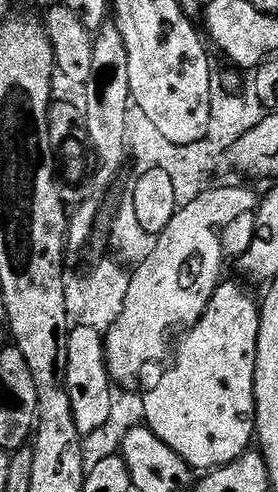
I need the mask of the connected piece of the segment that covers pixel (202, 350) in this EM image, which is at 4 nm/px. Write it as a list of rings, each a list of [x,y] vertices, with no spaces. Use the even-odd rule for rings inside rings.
[[[223,280],[204,315],[181,338],[178,354],[177,349],[173,354],[174,366],[155,383],[142,405],[148,428],[195,470],[213,471],[232,463],[255,440],[254,376],[259,308],[259,302],[253,301],[236,282]]]

